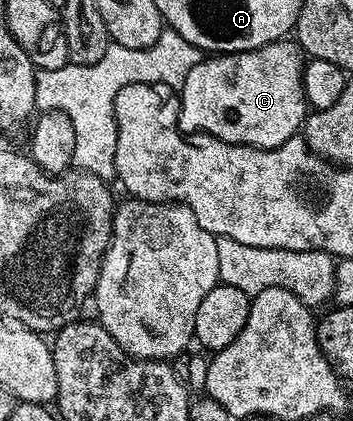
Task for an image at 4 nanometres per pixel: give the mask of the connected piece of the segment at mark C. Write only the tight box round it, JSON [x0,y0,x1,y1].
[179,41,305,149]

